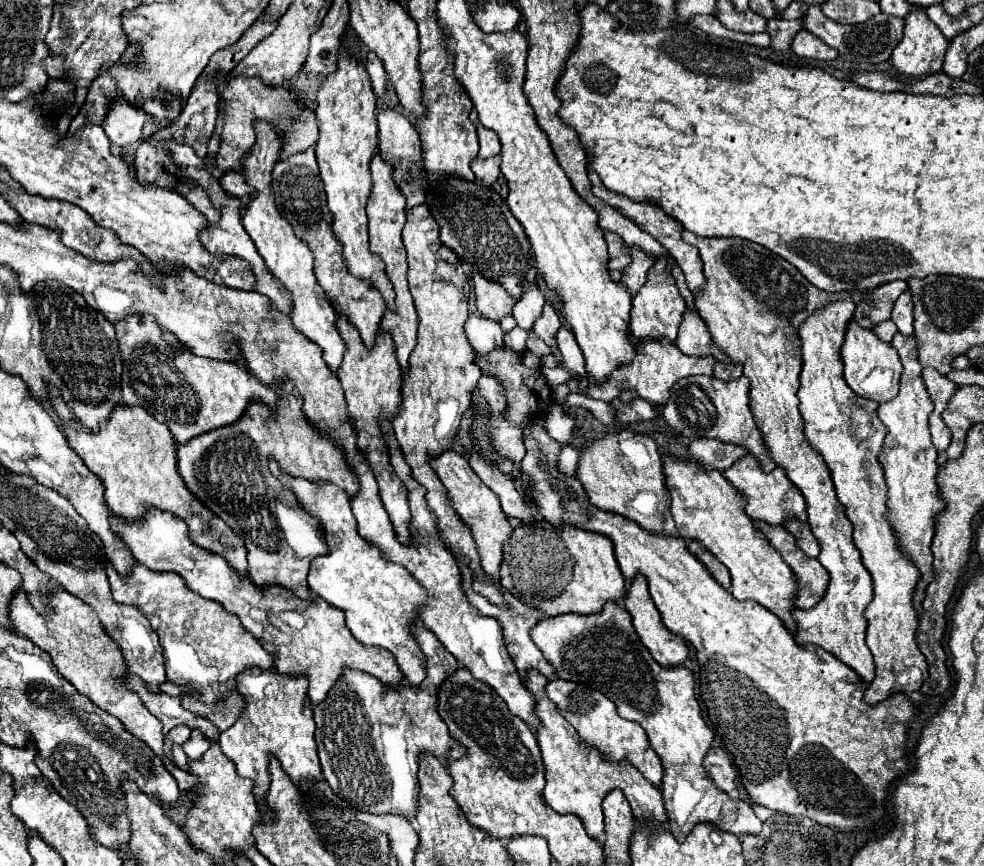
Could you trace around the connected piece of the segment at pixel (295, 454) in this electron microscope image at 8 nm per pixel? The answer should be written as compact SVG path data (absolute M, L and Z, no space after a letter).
M287 382L283 388L277 388L277 394L281 396L281 404L277 414L271 414L271 410L263 404L251 404L243 418L231 426L217 428L213 432L205 432L197 438L191 438L185 444L177 446L177 470L185 482L185 486L191 490L195 498L199 498L215 516L219 516L227 526L245 542L245 548L249 552L249 572L251 580L259 588L267 586L281 586L285 590L291 590L297 598L301 600L315 600L313 592L309 590L307 584L307 572L309 572L309 562L317 556L323 556L329 552L327 542L325 542L325 530L321 522L305 512L305 508L299 504L297 496L281 486L281 482L271 474L269 470L269 460L273 458L281 472L289 476L301 476L309 482L331 482L335 486L341 486L349 496L357 494L359 490L359 478L353 474L351 466L345 462L343 452L329 444L327 440L319 438L315 430L309 426L305 420L305 414L301 410L303 402L295 394L293 386Z

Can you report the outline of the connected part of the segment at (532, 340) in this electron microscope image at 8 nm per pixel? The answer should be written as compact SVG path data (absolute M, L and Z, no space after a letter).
M530 332L526 341L526 347L540 358L552 352L552 349L547 346L534 332Z

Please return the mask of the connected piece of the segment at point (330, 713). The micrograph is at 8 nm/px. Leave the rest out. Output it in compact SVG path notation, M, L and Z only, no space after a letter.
M417 626L413 630L417 642L421 642L421 650L427 656L427 678L421 686L411 686L407 680L397 690L387 690L377 678L357 672L345 670L339 678L337 686L333 686L327 698L313 708L315 712L315 742L319 748L319 760L323 768L323 776L327 784L333 788L339 798L345 798L353 808L365 810L369 814L401 814L405 818L413 818L413 810L417 810L417 766L421 754L433 754L449 764L453 758L463 758L463 746L457 746L457 740L447 734L447 726L437 714L437 688L441 682L459 670L459 662L441 646L433 632Z

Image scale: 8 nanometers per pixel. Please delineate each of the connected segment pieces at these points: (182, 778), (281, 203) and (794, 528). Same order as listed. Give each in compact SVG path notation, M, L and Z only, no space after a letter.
M165 758L163 762L165 762L167 770L173 774L173 778L177 780L177 784L179 784L179 788L181 788L181 790L189 790L189 788L193 788L193 786L197 784L197 776L193 776L193 774L189 774L189 772L179 770L179 768L177 768L173 762L169 762L167 758Z
M309 148L305 152L289 156L285 162L277 162L273 168L273 182L271 182L275 206L289 220L293 226L293 232L297 232L297 238L301 238L315 258L315 276L319 284L323 286L327 300L333 304L335 312L343 314L361 334L367 348L375 346L375 336L379 328L379 320L385 312L385 300L381 298L381 292L377 292L369 282L355 278L349 274L341 244L337 244L333 230L331 230L331 212L327 208L327 198L323 190L323 180L319 178L319 166L315 162L315 150Z
M793 520L793 522L785 522L783 524L797 540L797 546L801 546L801 550L809 556L809 558L817 558L819 554L819 542L817 538L813 536L811 528L807 522L799 522L799 520Z

